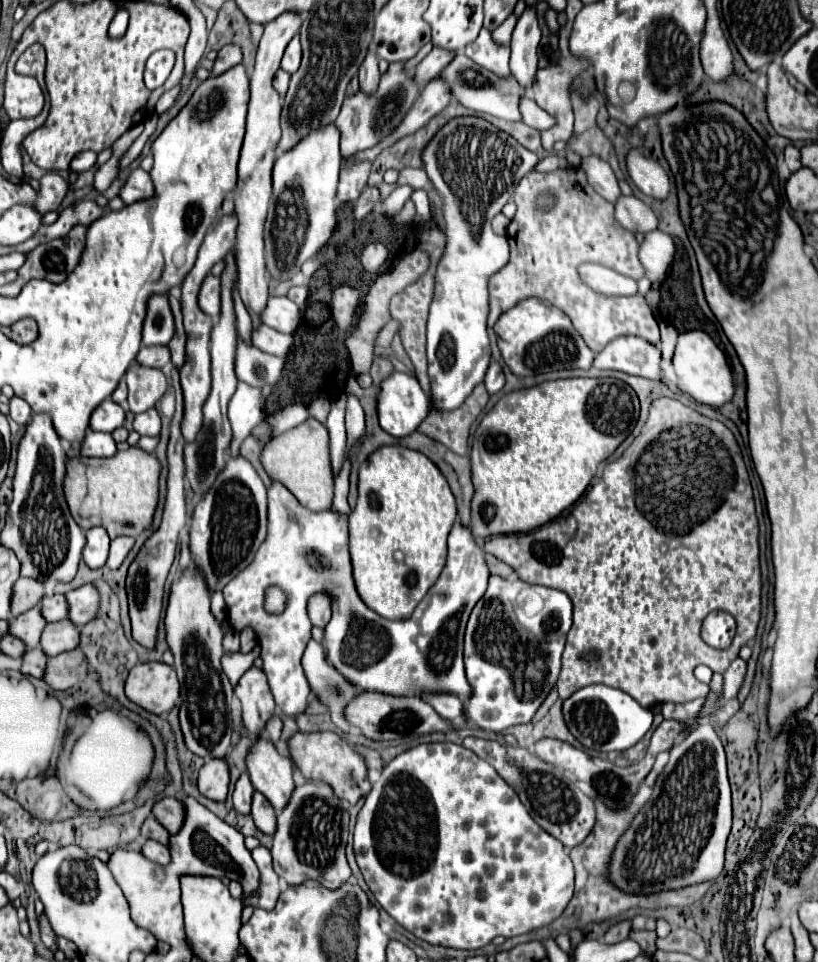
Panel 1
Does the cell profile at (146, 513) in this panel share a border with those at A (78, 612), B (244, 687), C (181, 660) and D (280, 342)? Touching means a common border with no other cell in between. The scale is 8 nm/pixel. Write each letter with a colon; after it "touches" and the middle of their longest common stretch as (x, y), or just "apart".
A: apart
B: apart
C: apart
D: apart

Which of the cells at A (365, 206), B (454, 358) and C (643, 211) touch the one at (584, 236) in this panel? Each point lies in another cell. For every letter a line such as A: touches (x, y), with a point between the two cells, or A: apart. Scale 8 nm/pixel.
A: apart
B: touches (487, 293)
C: touches (618, 223)

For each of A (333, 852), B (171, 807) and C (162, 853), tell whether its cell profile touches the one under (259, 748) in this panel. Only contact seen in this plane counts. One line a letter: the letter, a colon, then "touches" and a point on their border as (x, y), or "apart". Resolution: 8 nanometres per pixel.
A: touches (288, 800)
B: apart
C: apart

